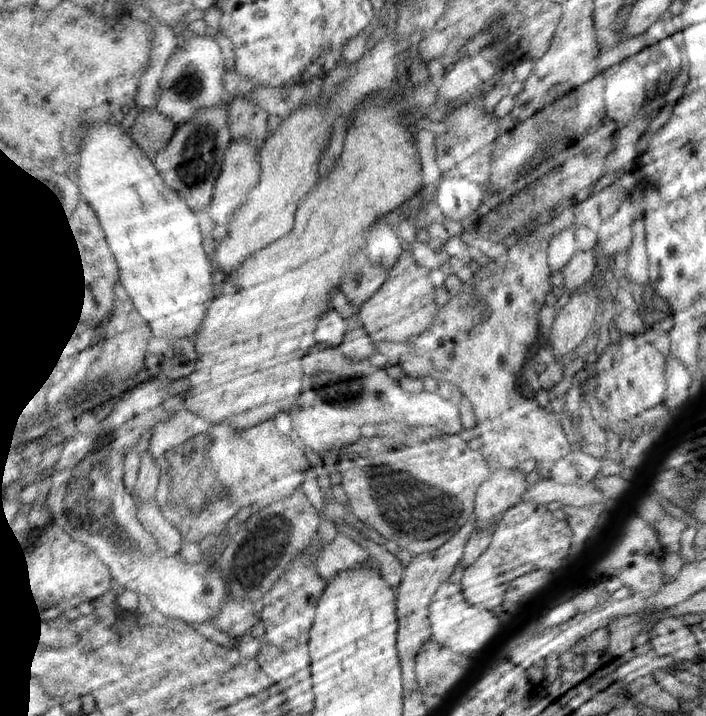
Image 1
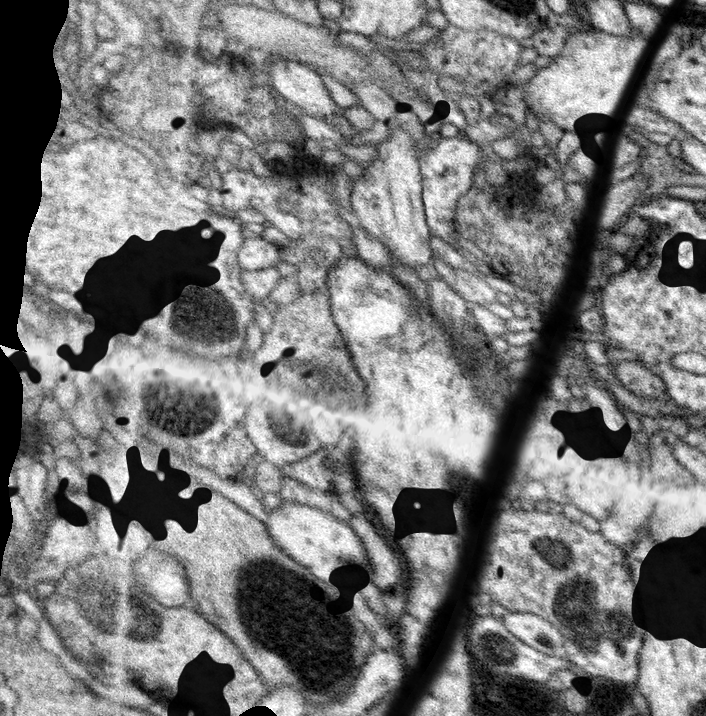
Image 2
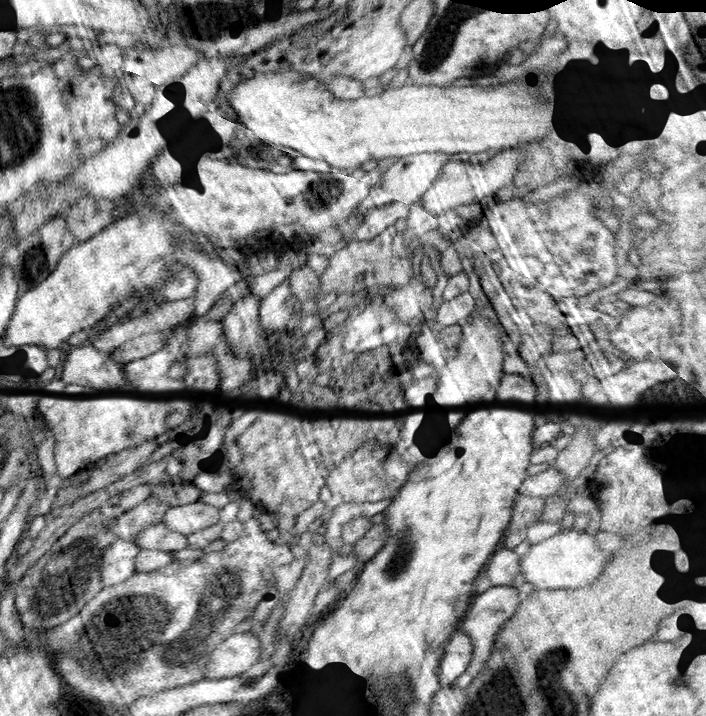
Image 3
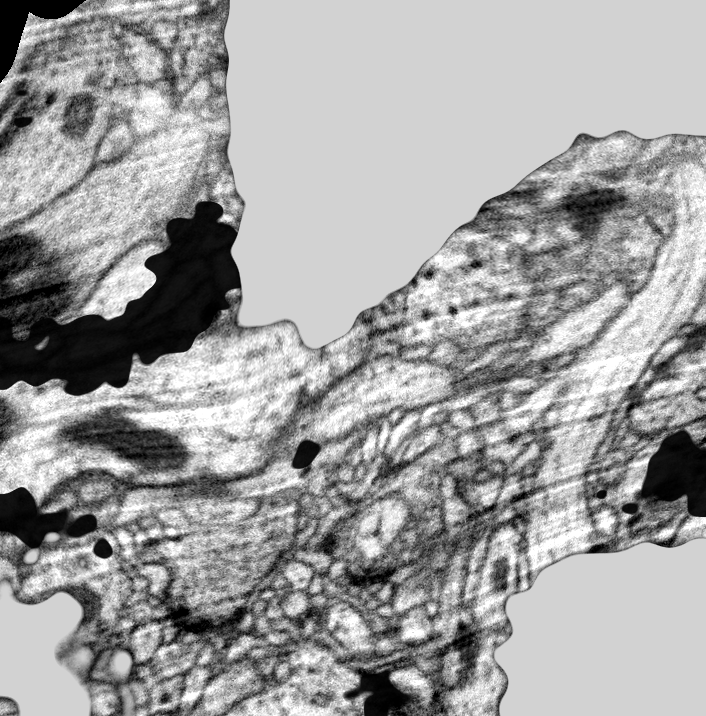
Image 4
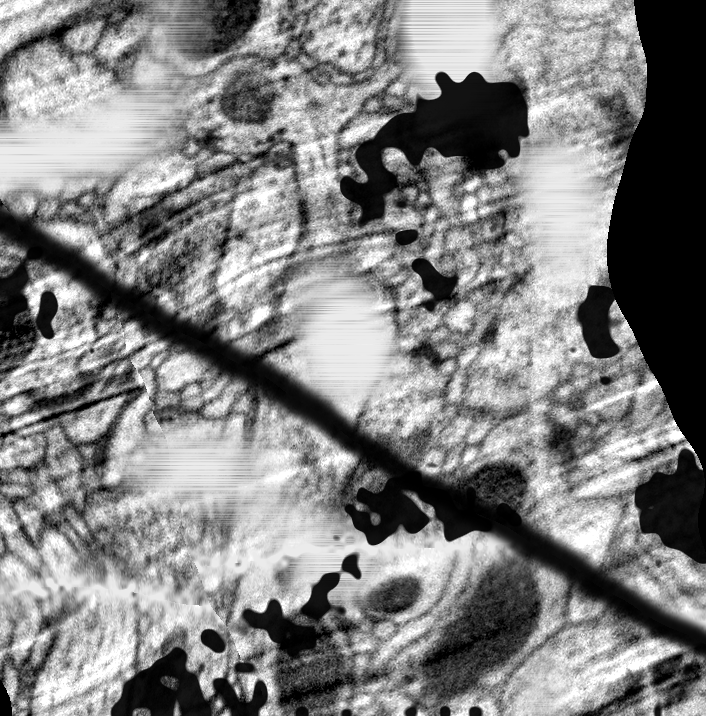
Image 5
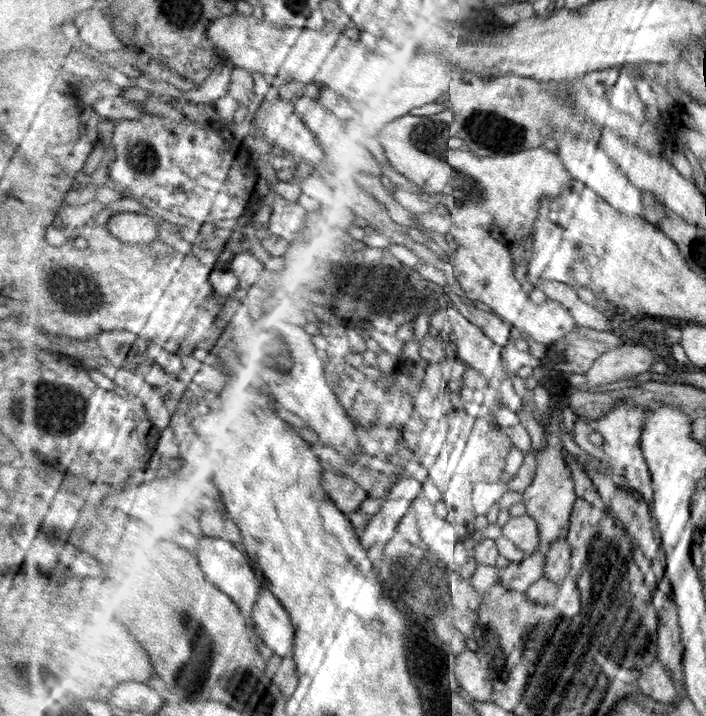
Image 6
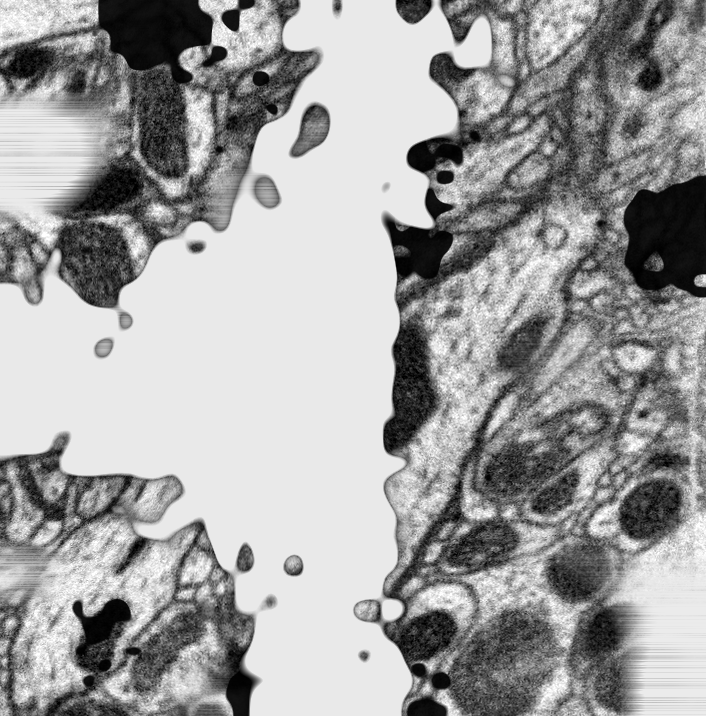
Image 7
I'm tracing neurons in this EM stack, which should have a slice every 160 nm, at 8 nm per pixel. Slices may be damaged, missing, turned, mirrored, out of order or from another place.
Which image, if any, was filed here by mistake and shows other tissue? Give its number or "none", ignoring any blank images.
1

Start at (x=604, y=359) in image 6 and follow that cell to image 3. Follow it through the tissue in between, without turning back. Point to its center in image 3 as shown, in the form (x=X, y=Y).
(x=85, y=367)

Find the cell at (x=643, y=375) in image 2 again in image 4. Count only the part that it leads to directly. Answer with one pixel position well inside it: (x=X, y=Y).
(x=241, y=678)

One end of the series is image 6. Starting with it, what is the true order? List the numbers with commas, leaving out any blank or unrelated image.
6, 3, 4, 2, 5, 7

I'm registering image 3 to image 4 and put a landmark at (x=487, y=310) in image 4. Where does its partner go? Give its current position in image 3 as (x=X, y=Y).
(x=538, y=232)

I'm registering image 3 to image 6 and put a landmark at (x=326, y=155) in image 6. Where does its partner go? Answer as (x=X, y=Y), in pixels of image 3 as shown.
(x=422, y=232)

